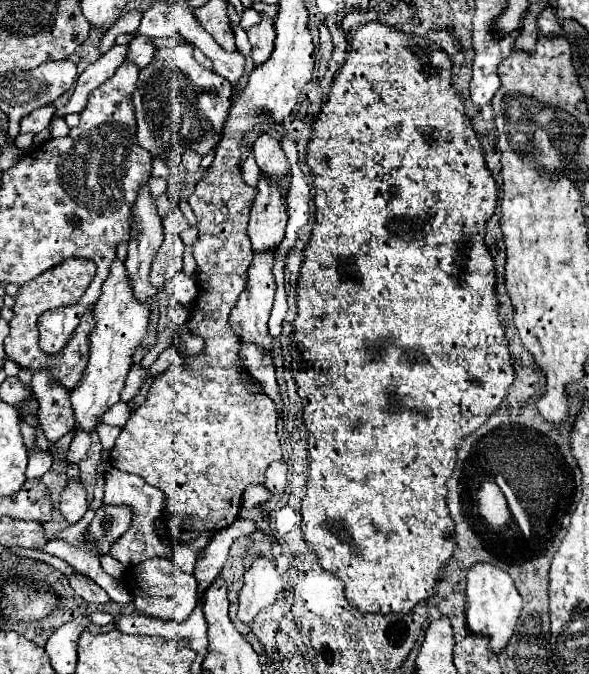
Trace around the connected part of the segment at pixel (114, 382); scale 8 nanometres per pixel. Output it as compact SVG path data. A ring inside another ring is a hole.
M114 259L108 279L104 281L102 295L94 307L94 329L90 333L90 363L88 369L78 383L78 387L70 393L72 409L80 429L92 431L98 425L98 417L116 401L120 401L120 391L124 387L126 375L132 369L132 355L138 345L146 339L148 323L150 323L150 303L134 297L130 277L126 273L126 265L122 259Z

